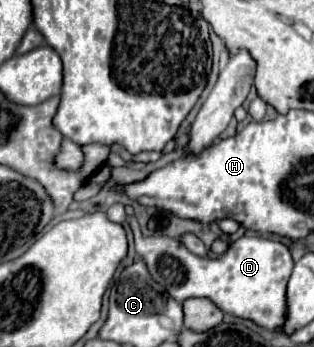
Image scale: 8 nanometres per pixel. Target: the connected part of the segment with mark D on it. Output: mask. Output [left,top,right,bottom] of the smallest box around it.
[133,227,293,329]

